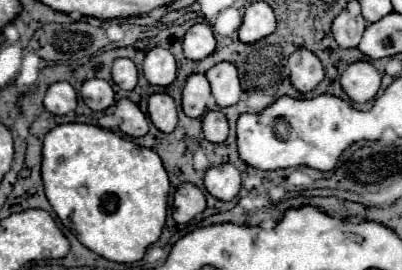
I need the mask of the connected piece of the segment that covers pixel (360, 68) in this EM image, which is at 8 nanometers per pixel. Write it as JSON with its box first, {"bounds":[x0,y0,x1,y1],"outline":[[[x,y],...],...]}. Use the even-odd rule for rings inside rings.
{"bounds":[341,61,381,103],"outline":[[[355,61],[341,75],[341,87],[353,101],[365,103],[379,91],[381,73],[373,67],[371,61]]]}

